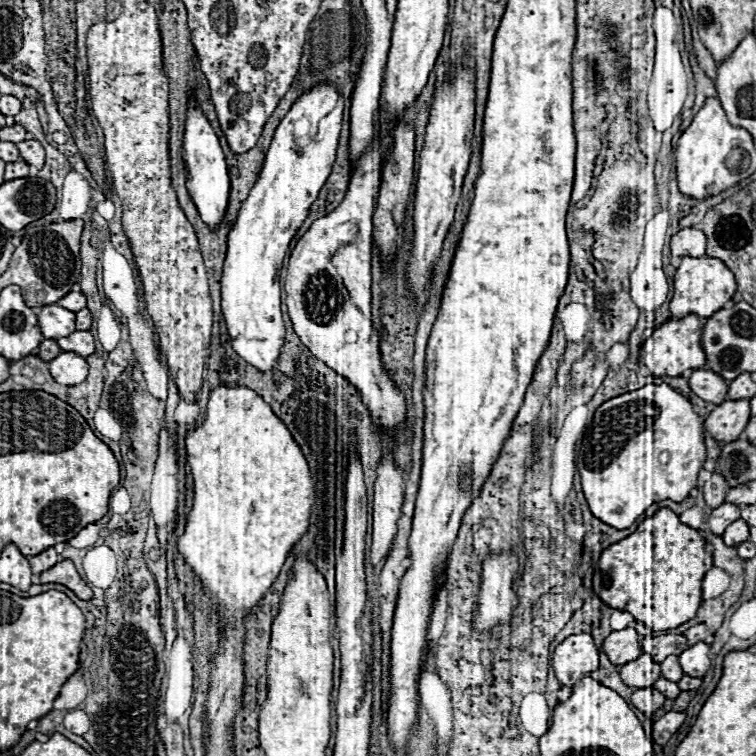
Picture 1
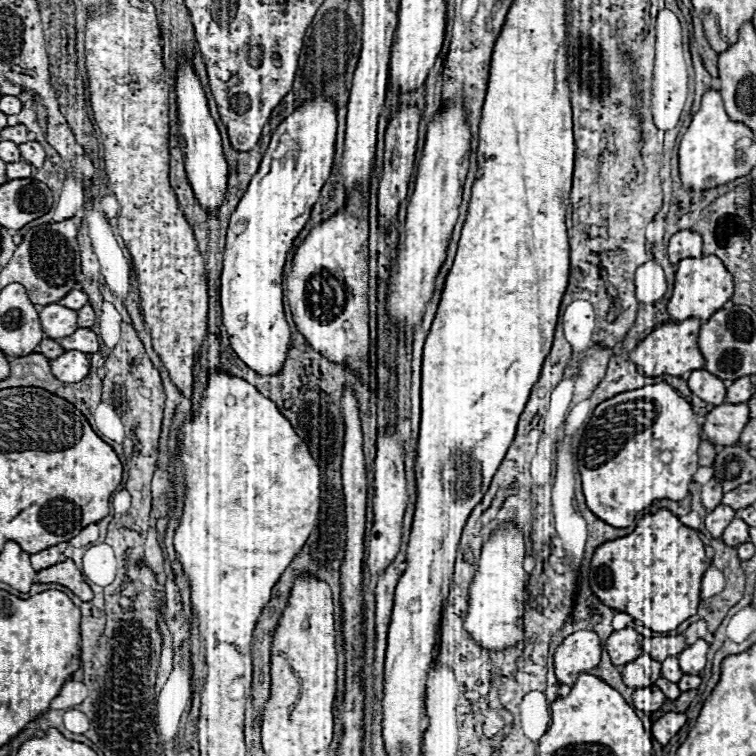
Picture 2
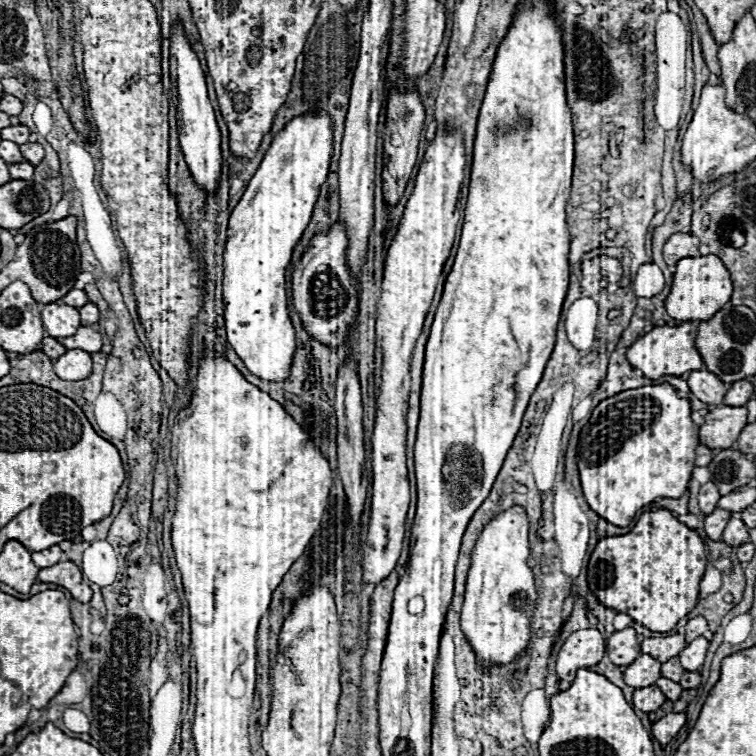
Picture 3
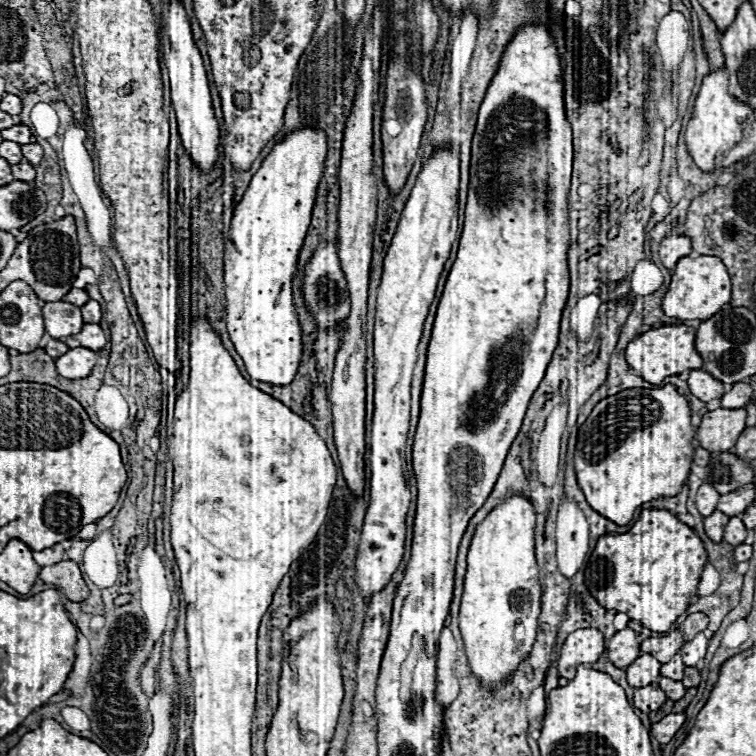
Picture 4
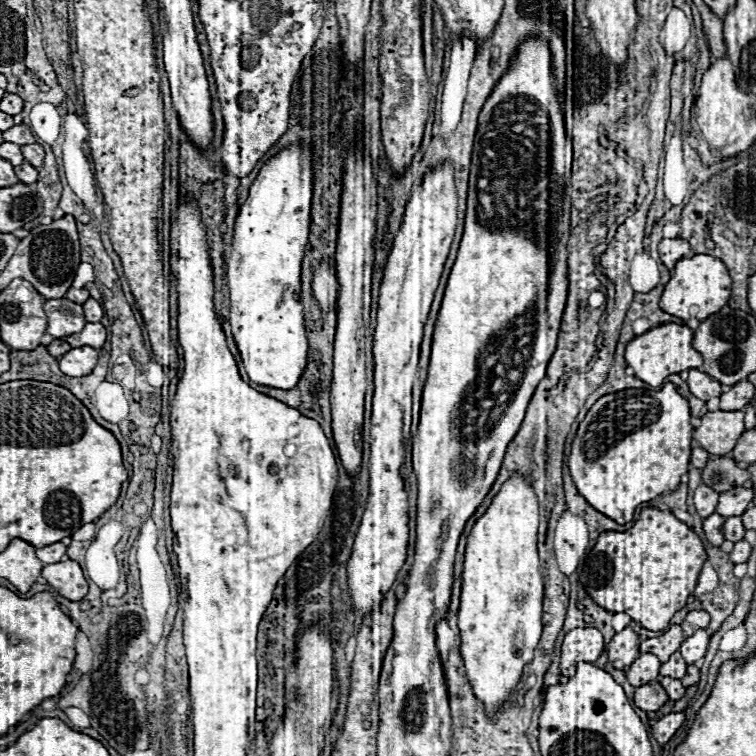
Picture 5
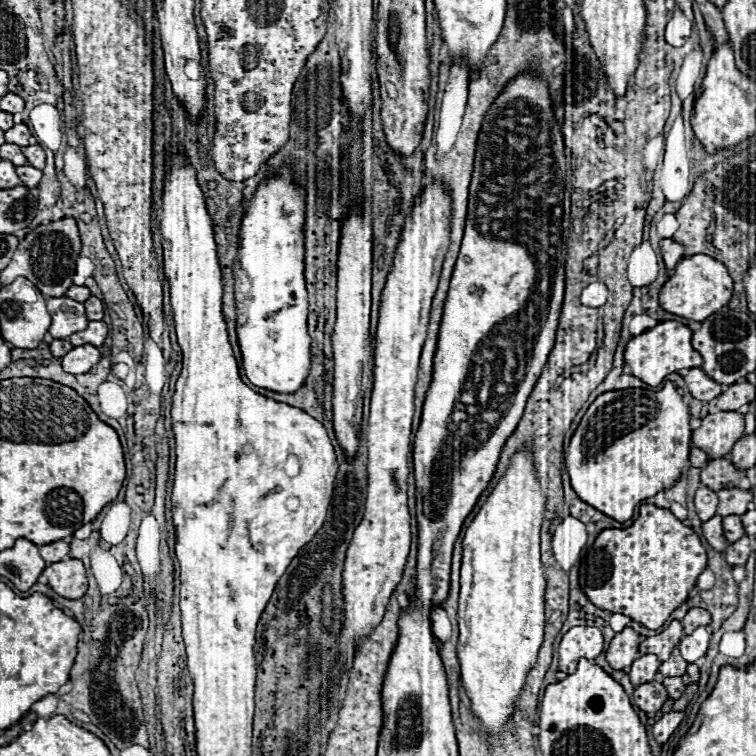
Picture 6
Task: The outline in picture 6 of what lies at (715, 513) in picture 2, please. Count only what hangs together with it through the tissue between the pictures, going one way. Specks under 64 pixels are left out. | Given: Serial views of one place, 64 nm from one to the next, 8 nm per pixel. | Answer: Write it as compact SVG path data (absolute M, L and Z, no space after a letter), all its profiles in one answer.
M718 514L714 518L710 518L708 522L702 522L702 532L712 548L716 548L718 552L726 550L726 538L722 532L722 518Z

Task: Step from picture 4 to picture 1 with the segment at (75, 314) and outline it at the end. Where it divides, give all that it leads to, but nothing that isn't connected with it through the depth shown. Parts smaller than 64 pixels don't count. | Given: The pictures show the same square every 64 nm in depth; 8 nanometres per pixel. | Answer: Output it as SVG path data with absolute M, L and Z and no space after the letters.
M48 304L38 312L40 330L44 336L48 336L52 340L70 336L76 330L74 320L76 320L74 312L62 308L62 306L56 306L56 304Z

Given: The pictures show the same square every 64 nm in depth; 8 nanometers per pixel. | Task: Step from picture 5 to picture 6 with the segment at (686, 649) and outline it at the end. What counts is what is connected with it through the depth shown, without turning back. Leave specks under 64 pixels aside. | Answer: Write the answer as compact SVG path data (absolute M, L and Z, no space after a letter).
M698 626L692 634L684 636L678 644L684 660L688 664L696 662L698 658L706 656L706 650L708 650L708 644L710 644L710 638L712 638L712 632L706 628L706 626Z

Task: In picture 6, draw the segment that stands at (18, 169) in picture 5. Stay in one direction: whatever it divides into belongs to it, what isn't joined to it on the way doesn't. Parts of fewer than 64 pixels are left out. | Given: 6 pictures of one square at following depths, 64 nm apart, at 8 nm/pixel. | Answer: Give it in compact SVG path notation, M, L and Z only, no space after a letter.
M18 166L16 172L18 172L18 176L26 188L30 188L30 190L38 188L38 184L42 180L42 170L32 168L32 166Z

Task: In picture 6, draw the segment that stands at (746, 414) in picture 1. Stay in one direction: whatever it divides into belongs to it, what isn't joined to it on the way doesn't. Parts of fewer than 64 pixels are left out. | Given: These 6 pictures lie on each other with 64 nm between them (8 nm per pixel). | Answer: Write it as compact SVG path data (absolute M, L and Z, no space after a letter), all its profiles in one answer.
M716 412L702 418L702 426L692 432L692 446L704 450L710 458L724 458L744 436L744 416L738 412Z

